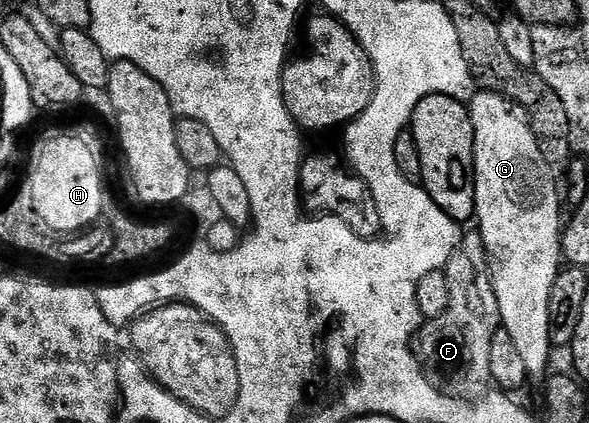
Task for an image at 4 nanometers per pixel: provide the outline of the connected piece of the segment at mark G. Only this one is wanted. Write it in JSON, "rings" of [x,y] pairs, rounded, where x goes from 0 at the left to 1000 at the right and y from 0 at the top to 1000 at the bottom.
{"rings":[[[825,215],[808,217],[796,241],[800,260],[800,288],[806,312],[806,508],[805,520],[813,522],[810,546],[823,574],[827,596],[827,619],[834,634],[834,657],[837,660],[837,688],[844,697],[844,726],[847,728],[847,754],[851,773],[864,783],[864,801],[871,801],[871,813],[891,856],[891,877],[903,903],[927,903],[932,889],[929,870],[935,863],[935,766],[932,764],[932,707],[939,688],[939,669],[952,652],[949,617],[952,619],[952,522],[949,532],[949,475],[952,485],[952,447],[942,440],[944,411],[934,390],[925,385],[925,366],[919,366],[919,348],[912,348],[912,319],[905,319],[902,286],[895,279],[895,265],[879,243],[854,229],[849,220],[829,220]]]}

